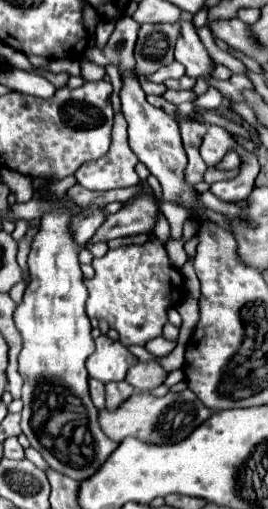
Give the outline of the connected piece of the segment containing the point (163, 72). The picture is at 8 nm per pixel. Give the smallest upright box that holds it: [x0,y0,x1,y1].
[147,60,185,82]

